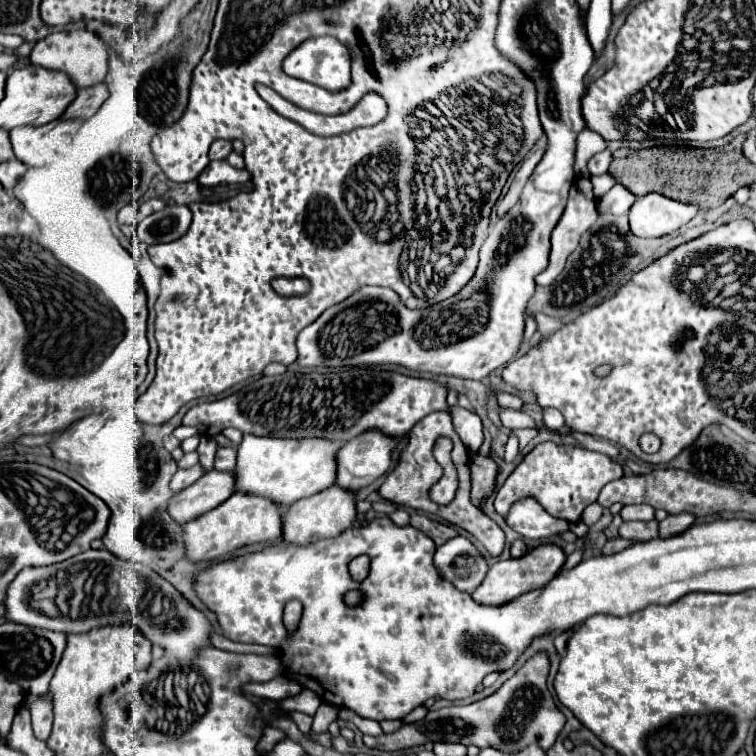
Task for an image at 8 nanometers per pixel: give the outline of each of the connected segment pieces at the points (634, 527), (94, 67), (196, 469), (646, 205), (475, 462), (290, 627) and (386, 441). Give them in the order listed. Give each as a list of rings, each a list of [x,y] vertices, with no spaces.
[[[650,520],[650,522],[624,522],[620,526],[620,536],[626,540],[634,540],[634,542],[648,542],[658,538],[658,522]]]
[[[74,30],[74,32],[54,32],[48,38],[36,42],[30,60],[34,66],[42,66],[46,70],[60,70],[72,78],[76,88],[88,88],[100,84],[108,72],[108,48],[106,44],[88,30]]]
[[[198,464],[198,466],[192,466],[192,468],[188,468],[188,470],[178,470],[178,472],[172,476],[170,488],[172,488],[174,492],[180,492],[180,490],[184,490],[186,486],[194,484],[202,474],[204,474],[204,470],[202,470],[200,464]]]
[[[646,194],[630,208],[630,230],[640,238],[658,238],[678,230],[694,214],[696,206],[680,204],[662,194]]]
[[[472,454],[472,502],[478,506],[480,498],[486,494],[490,496],[496,486],[498,464],[490,456]]]
[[[298,600],[289,601],[284,608],[284,626],[288,634],[294,634],[302,615],[302,604]]]
[[[368,430],[360,434],[356,440],[350,440],[344,444],[344,448],[336,454],[336,484],[340,484],[344,490],[358,492],[372,484],[376,478],[380,478],[390,468],[390,452],[394,448],[394,440],[380,434],[378,430]]]

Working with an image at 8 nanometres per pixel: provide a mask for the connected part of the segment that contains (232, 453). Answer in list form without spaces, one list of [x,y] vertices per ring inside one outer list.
[[[232,446],[218,448],[214,468],[222,470],[222,472],[232,472],[234,466],[236,466],[236,448],[232,448]]]

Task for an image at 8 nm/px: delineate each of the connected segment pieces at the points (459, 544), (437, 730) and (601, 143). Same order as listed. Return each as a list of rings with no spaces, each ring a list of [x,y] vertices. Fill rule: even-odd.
[[[456,536],[436,550],[434,566],[438,574],[462,592],[472,592],[486,576],[486,560],[466,536]]]
[[[538,652],[530,660],[526,660],[526,664],[512,678],[508,678],[500,686],[500,690],[496,690],[492,696],[464,706],[432,710],[426,714],[422,722],[402,724],[398,732],[382,734],[378,738],[380,748],[404,750],[412,746],[422,746],[426,742],[460,742],[464,746],[474,744],[478,748],[492,746],[502,752],[518,752],[530,744],[548,750],[566,722],[564,714],[556,708],[556,702],[546,686],[548,670],[550,670],[548,654]],[[516,726],[520,728],[518,734],[516,734]]]
[[[585,128],[576,138],[576,162],[574,170],[576,176],[580,178],[590,178],[587,168],[588,160],[592,154],[605,150],[608,143],[597,133]]]

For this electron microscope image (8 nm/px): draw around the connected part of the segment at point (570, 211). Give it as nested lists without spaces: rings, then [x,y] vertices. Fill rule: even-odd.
[[[590,180],[588,186],[582,186],[582,192],[576,184],[571,186],[565,210],[552,234],[548,268],[536,276],[538,286],[548,286],[556,280],[566,264],[566,258],[576,250],[580,236],[596,222],[596,218],[596,198],[592,196]]]

